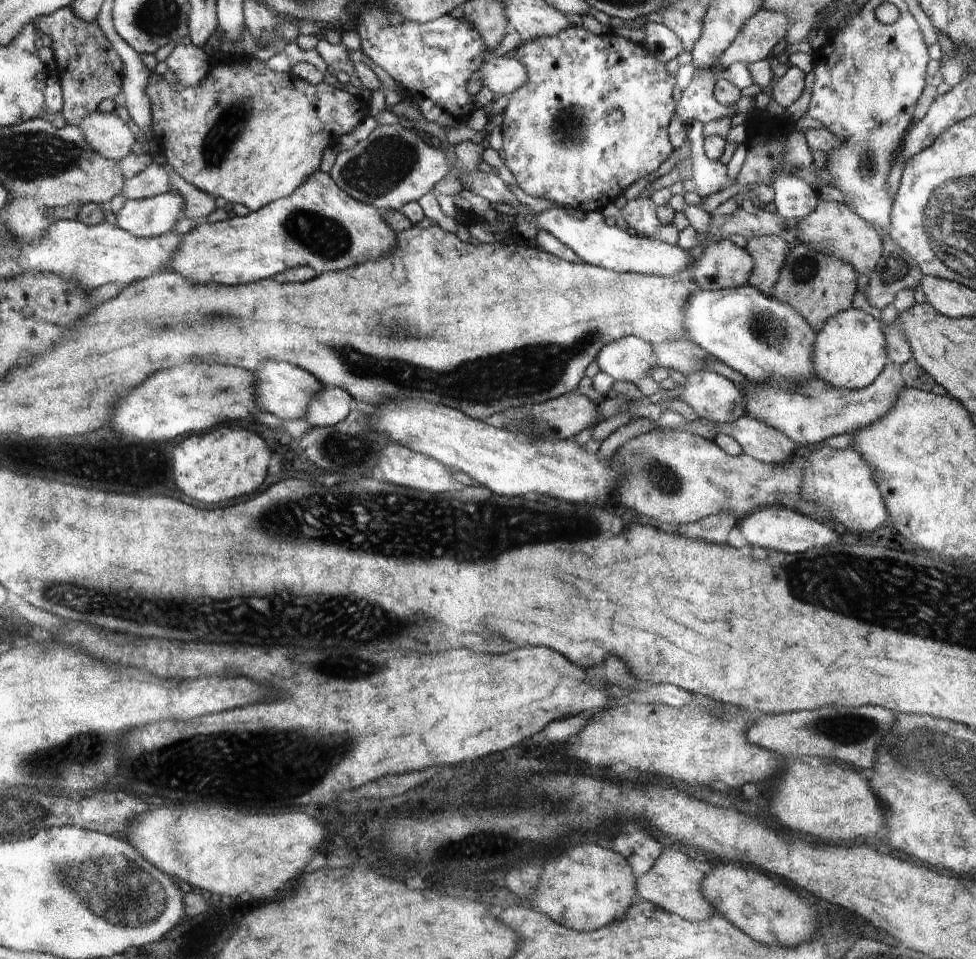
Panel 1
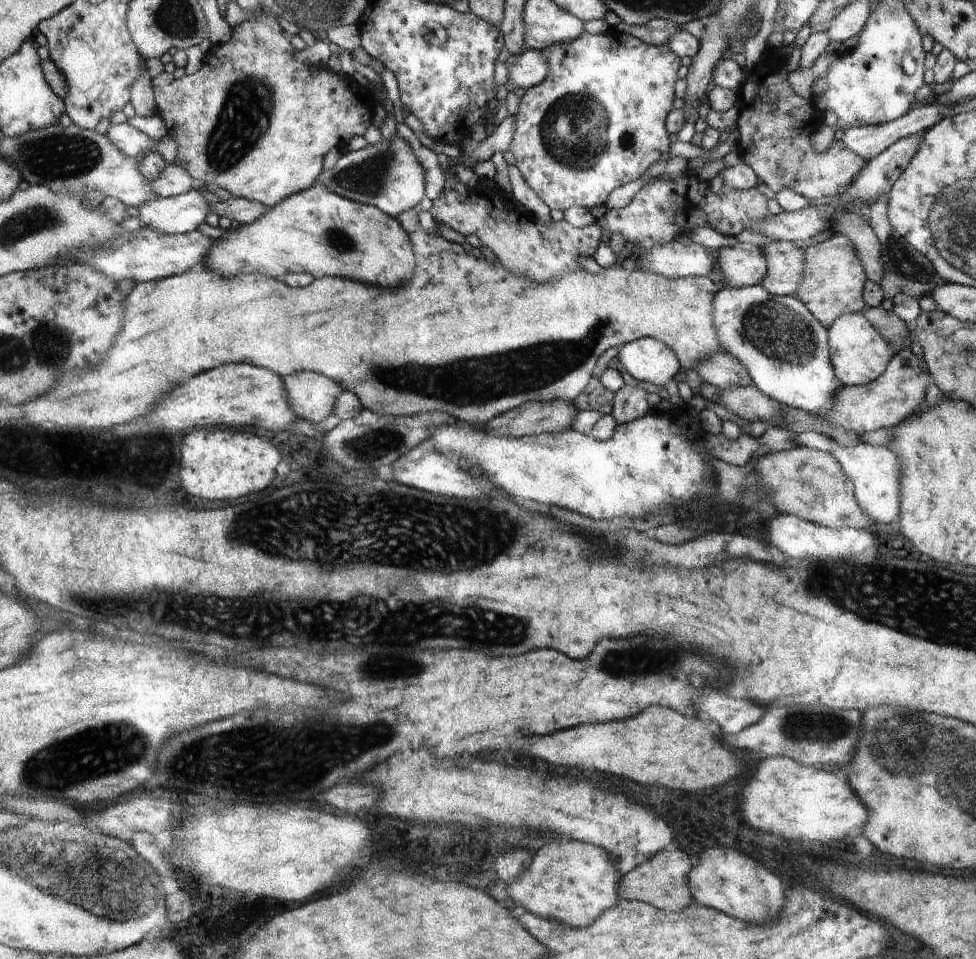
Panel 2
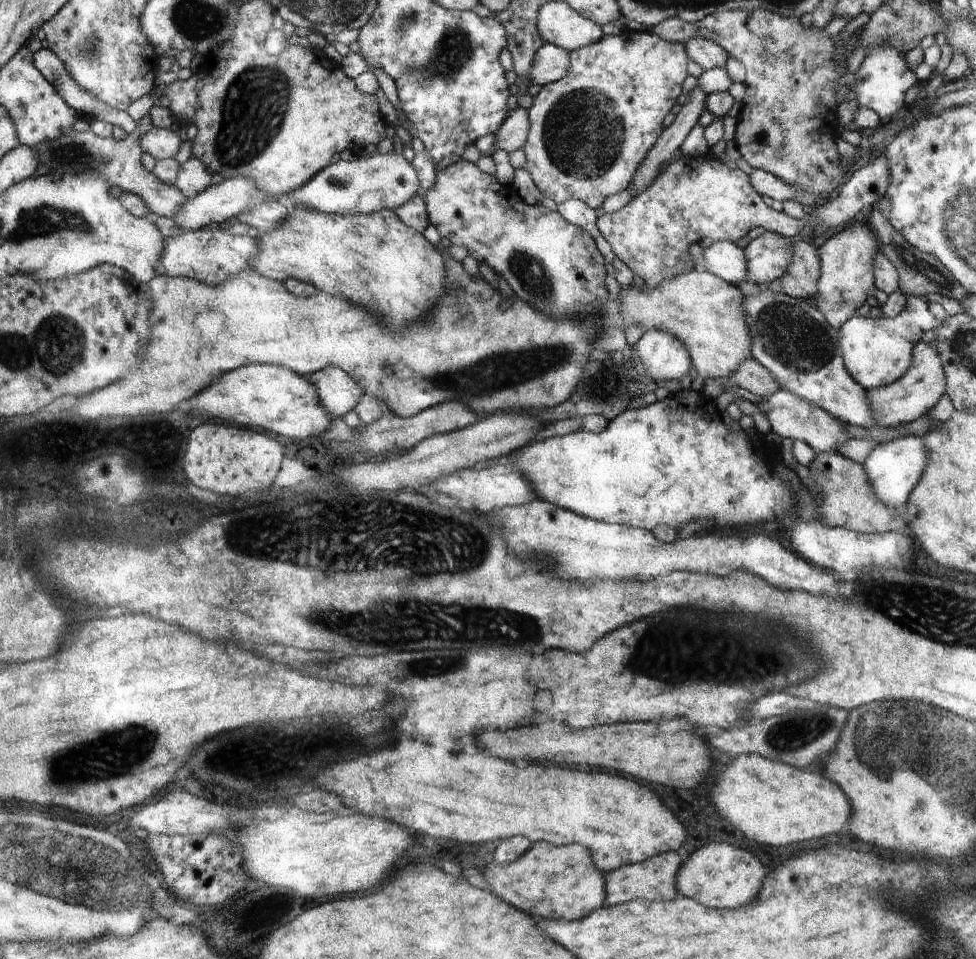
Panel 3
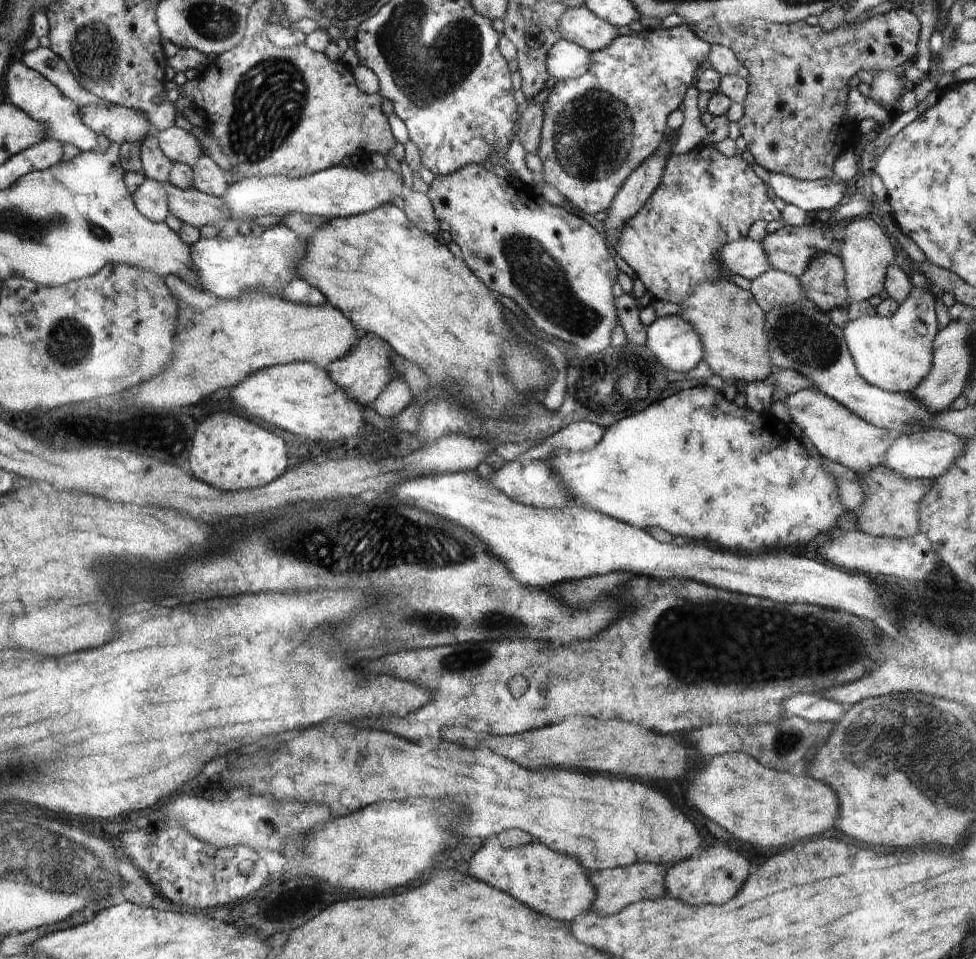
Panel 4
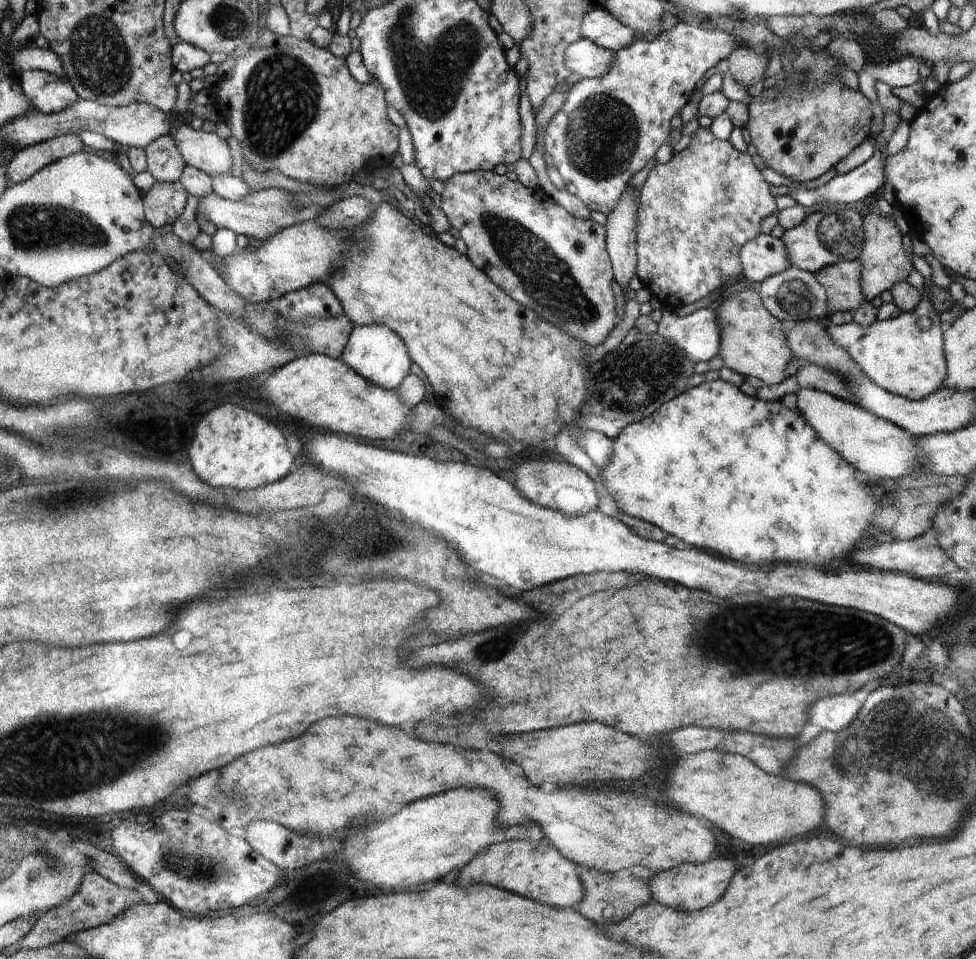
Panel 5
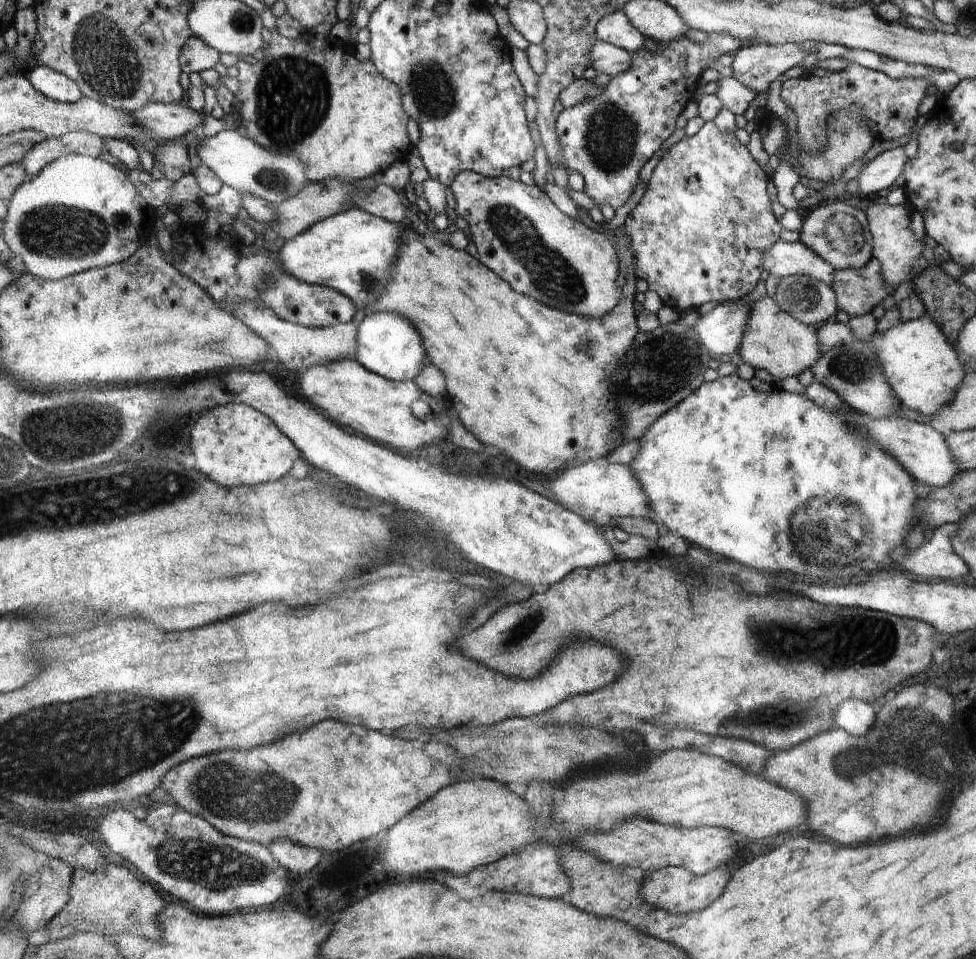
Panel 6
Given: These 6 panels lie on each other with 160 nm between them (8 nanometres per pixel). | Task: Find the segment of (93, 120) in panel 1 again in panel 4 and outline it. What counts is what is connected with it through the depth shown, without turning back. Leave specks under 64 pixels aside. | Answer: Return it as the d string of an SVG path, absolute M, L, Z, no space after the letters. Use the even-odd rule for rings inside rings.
M171 126L159 131L156 138L162 152L174 163L184 163L192 167L205 155L198 137L182 127Z

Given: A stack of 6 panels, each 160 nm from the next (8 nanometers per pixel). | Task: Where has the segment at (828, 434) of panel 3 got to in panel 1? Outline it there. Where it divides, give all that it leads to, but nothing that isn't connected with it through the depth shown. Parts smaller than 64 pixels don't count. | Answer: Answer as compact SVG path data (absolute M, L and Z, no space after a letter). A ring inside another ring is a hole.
M714 371L684 375L680 400L689 404L702 419L710 422L731 423L747 415L747 398L742 388Z

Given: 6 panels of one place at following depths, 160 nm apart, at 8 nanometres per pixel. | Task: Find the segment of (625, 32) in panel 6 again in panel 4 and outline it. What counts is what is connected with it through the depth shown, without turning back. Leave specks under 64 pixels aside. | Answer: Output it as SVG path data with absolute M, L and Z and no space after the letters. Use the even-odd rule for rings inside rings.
M585 6L566 10L562 15L559 30L562 39L575 42L592 53L605 49L619 35L615 26Z

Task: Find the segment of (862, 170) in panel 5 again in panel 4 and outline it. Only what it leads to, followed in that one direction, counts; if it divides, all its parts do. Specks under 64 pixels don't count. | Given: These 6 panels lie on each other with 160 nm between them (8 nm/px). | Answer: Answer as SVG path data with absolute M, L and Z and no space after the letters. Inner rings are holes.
M770 173L767 185L787 205L796 205L813 217L835 210L847 192L847 183L851 187L859 186L858 177L854 176L848 182L841 181L836 176L803 181L780 173Z

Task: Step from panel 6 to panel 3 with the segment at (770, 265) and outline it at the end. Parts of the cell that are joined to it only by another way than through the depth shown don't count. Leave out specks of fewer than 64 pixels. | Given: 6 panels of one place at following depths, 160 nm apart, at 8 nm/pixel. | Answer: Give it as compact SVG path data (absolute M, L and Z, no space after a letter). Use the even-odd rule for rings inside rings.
M711 241L704 243L700 261L687 259L693 268L700 268L737 285L747 280L747 256L745 250L734 241Z

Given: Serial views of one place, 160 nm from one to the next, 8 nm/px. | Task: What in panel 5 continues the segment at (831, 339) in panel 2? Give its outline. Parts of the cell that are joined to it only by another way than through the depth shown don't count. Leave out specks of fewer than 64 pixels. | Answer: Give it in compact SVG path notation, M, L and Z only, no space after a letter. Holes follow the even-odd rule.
M913 253L910 259L915 270L918 270L925 280L920 302L913 311L901 312L896 318L891 318L887 321L876 320L867 327L860 326L853 320L843 325L835 325L827 322L827 331L832 337L832 340L851 356L863 374L874 384L877 384L880 388L893 395L900 395L910 400L922 400L944 387L943 383L947 377L947 362L943 347L943 331L945 325L940 321L940 314L938 314L934 305L929 302L929 282L932 281L932 268L923 256ZM920 316L930 318L930 328L928 330L921 330L920 326L916 323Z

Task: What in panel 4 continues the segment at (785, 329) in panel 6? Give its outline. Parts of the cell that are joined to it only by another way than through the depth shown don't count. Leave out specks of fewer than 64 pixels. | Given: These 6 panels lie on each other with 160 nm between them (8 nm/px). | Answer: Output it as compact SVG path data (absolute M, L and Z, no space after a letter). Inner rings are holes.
M725 278L712 284L698 285L680 305L682 314L678 316L689 322L700 335L705 351L704 360L713 370L713 374L717 374L724 381L730 378L733 381L746 380L749 383L764 381L774 373L773 361L769 355L768 333L765 330L765 312L751 291L744 290Z

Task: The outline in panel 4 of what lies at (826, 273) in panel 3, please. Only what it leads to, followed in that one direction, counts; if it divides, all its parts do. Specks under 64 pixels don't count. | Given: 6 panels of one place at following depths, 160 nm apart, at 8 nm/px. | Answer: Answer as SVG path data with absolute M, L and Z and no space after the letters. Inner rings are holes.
M859 216L851 219L843 228L840 236L841 244L836 249L836 255L842 259L845 270L845 283L848 300L838 309L832 309L828 314L831 321L844 330L849 321L849 306L854 301L868 301L872 296L880 294L885 289L887 268L894 264L895 247L890 243L890 237L885 227L873 216Z

